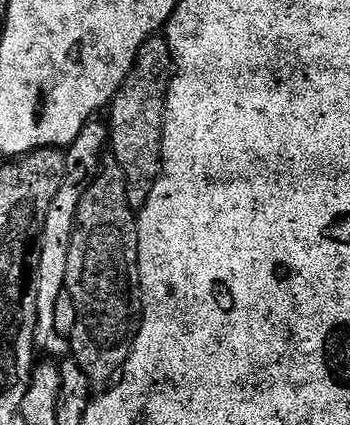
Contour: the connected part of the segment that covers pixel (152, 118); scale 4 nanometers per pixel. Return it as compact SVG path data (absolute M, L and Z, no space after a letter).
M152 37L141 45L137 53L137 61L125 77L121 89L115 94L109 104L111 119L109 118L109 151L119 162L119 168L125 173L127 182L127 200L132 211L138 213L143 210L145 201L149 201L149 193L153 193L153 185L159 180L163 171L163 126L167 116L167 91L171 87L171 77L175 69L175 60L171 57L171 50L166 38Z

